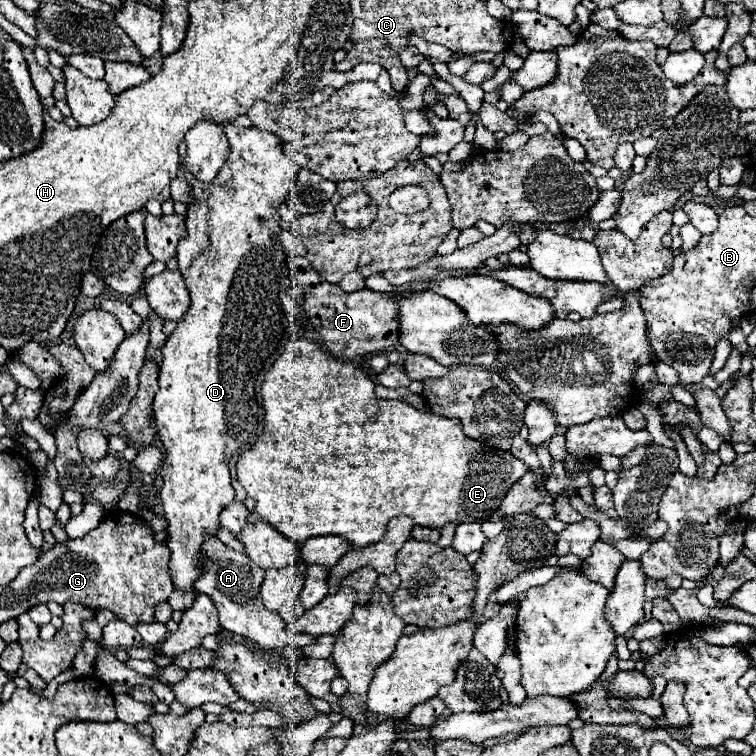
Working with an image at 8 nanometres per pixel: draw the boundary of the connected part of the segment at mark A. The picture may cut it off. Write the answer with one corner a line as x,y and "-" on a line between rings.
214,536
208,538
202,548
204,548
208,560
204,562
204,576
196,580
194,588
200,594
206,594
214,600
218,614
220,614
220,626
224,630
240,634
240,636
256,642
264,650
286,648
290,644
294,644
298,648
306,648
318,640
318,636
288,632
286,622
276,612
270,612
262,606
260,586
262,586
264,570
258,564
254,564
246,554
240,554
240,552
224,546

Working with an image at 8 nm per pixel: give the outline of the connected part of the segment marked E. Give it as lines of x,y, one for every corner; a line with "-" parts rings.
304,338
290,342
284,354
274,362
272,370
266,374
266,380
262,384
262,398
264,398
264,430
256,438
254,446
240,454
240,460
236,464
236,476
238,476
238,482
244,486
246,494
256,500
256,512
262,516
262,520
272,524
288,540
294,540
294,544
300,544
300,546
312,536
340,536
348,540
352,548
364,548
368,544
378,542
384,536
390,518
400,516
400,514
410,516
414,524
418,526
436,528
436,530
444,528
448,522
452,524
486,522
498,510
500,502
504,500
512,484
528,472
528,466
516,456
512,456
510,452
492,450
468,438
460,428
460,420
456,418
444,418
432,412
422,412
402,400
378,400
374,396
374,382
368,378
368,374
360,366
340,362
332,354
328,354
320,344
304,340

